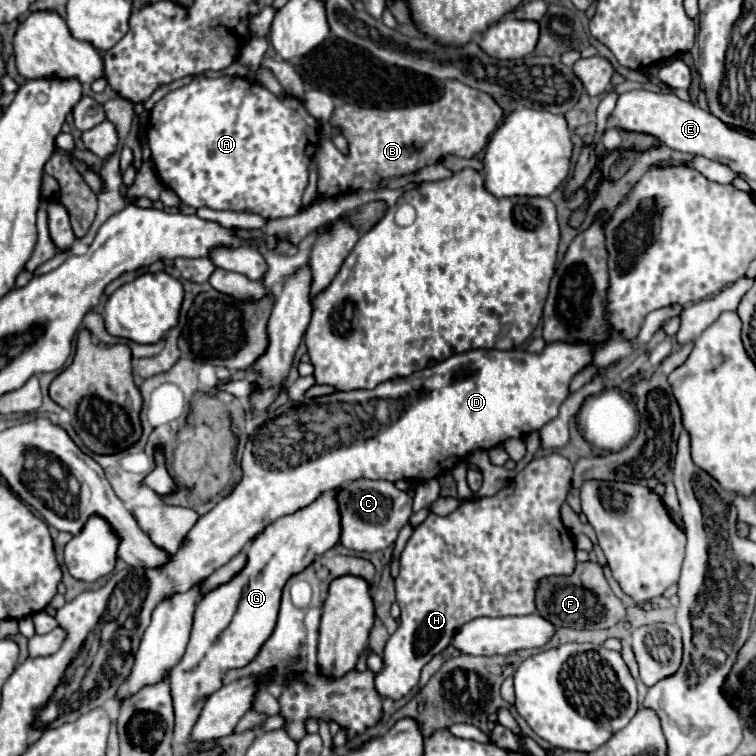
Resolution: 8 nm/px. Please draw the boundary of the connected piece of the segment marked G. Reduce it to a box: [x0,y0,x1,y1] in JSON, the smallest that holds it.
[169,490,341,746]

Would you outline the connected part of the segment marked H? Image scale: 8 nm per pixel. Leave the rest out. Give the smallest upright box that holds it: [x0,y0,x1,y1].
[375,456,575,700]

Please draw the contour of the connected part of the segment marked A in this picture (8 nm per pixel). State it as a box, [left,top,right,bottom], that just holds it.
[147,76,319,218]

